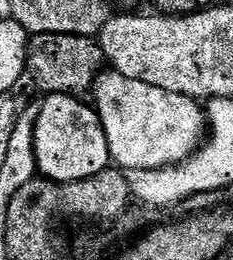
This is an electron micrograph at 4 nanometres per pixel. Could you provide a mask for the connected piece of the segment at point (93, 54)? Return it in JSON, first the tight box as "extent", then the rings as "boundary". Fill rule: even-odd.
{"extent":[27,33,105,96],"boundary":[[[38,33],[28,41],[27,75],[41,88],[41,93],[53,96],[76,96],[79,88],[93,87],[105,67],[104,52],[90,36],[68,33]]]}

